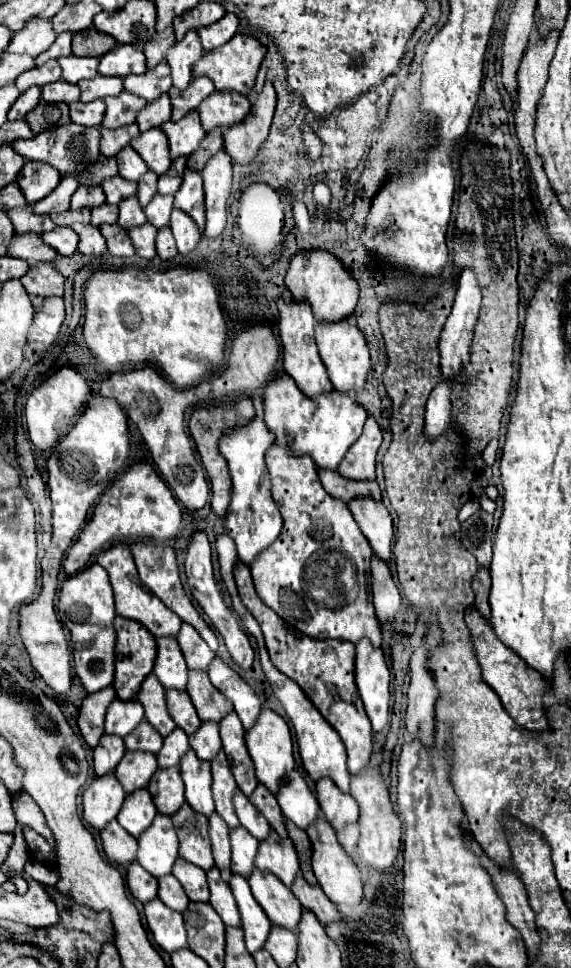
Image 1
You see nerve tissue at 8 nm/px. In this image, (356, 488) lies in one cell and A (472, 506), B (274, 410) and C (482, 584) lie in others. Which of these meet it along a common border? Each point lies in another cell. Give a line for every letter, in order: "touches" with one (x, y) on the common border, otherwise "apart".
A: apart
B: touches (327, 469)
C: apart

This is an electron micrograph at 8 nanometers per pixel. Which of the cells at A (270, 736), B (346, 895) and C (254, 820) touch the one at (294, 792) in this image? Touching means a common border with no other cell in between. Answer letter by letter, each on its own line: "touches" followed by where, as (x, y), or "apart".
A: touches (283, 781)
B: touches (314, 820)
C: apart

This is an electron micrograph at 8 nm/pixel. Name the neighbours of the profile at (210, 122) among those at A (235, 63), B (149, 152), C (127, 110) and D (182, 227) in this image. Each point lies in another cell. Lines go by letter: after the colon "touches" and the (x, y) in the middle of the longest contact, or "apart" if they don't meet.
A: touches (234, 91)
B: apart
C: apart
D: apart

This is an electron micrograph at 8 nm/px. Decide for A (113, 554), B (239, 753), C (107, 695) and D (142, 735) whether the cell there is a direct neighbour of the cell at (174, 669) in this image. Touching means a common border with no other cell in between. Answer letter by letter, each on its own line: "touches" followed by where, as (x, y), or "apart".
A: touches (165, 636)
B: apart
C: apart
D: apart

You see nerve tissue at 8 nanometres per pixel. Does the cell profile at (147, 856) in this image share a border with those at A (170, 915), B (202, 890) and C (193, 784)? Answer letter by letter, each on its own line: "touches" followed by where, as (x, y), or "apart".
A: apart
B: touches (174, 864)
C: apart

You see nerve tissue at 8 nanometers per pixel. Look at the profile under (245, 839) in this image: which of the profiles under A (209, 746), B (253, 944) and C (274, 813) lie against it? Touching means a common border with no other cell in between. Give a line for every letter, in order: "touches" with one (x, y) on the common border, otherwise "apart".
A: apart
B: touches (240, 875)
C: apart

